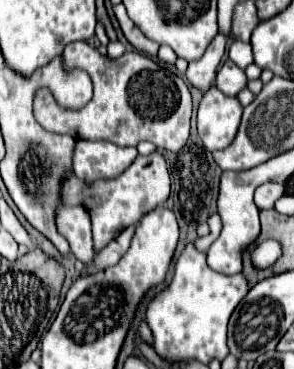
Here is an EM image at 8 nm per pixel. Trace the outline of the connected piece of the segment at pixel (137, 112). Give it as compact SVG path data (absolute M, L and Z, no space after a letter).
M75 41L61 53L65 69L83 69L93 81L93 99L79 111L61 109L49 89L35 95L35 119L43 129L65 133L73 139L105 139L121 147L135 147L139 141L151 141L157 149L179 151L189 139L191 93L181 77L161 67L151 57L131 51L119 59L103 57L85 41Z

